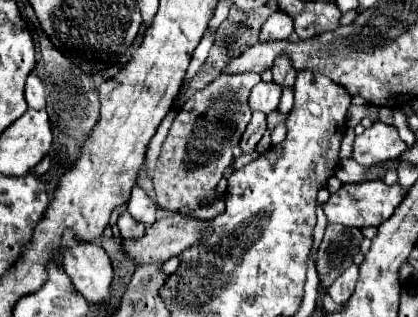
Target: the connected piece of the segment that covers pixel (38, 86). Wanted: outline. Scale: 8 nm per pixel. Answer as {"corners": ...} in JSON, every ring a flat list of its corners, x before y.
{"corners":[[30,75,26,79,24,85,24,99,28,103,28,107,32,109,44,109,46,107,46,99,44,99,44,85,36,75]]}

